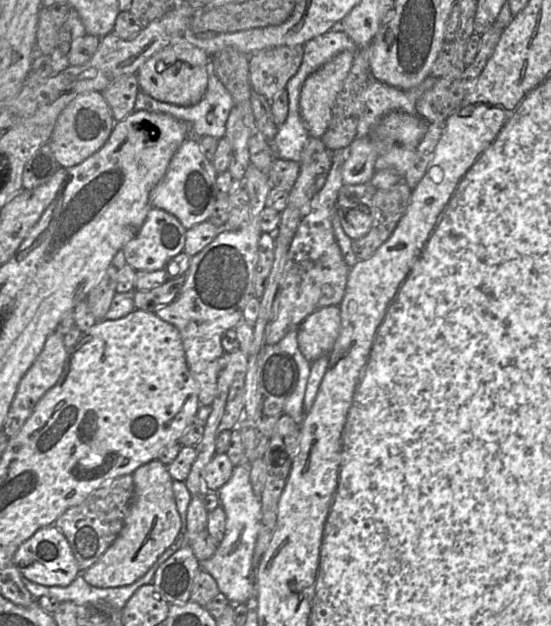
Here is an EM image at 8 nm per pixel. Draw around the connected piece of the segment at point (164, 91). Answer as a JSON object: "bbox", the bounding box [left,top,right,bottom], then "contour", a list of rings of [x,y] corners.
{"bbox":[136,43,211,106],"contour":[[[187,43],[169,45],[142,64],[136,72],[140,91],[156,100],[190,106],[204,96],[210,74],[211,57],[202,49]]]}

